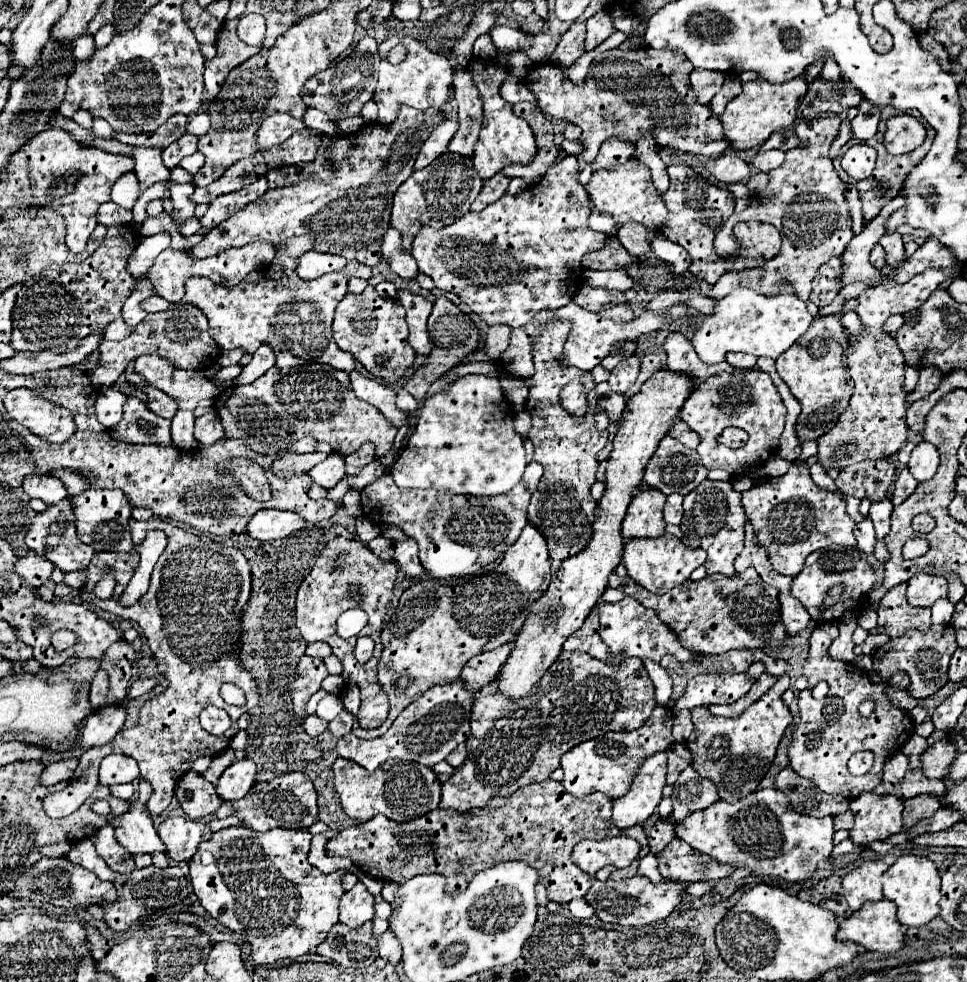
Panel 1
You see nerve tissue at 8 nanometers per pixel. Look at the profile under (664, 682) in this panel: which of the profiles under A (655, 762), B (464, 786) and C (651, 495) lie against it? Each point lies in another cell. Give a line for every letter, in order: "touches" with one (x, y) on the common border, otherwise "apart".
A: apart
B: touches (651, 681)
C: apart

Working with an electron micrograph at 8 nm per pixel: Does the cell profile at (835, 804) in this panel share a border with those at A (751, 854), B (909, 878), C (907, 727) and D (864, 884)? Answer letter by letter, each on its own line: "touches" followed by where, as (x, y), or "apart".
A: touches (796, 810)
B: apart
C: touches (816, 784)
D: apart

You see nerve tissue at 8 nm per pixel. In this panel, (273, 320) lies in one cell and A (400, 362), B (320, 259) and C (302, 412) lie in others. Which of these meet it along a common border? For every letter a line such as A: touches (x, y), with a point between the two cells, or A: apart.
A: touches (332, 330)
B: touches (317, 277)
C: touches (313, 361)

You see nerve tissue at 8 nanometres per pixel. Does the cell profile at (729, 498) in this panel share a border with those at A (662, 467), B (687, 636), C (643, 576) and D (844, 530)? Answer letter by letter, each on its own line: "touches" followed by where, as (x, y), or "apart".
A: touches (695, 487)
B: touches (722, 574)
C: touches (695, 547)
D: touches (743, 507)

